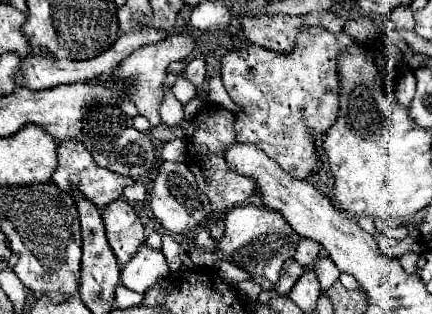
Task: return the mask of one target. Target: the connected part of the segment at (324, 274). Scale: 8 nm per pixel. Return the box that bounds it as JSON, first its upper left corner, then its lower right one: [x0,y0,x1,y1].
[312,257,340,291]

